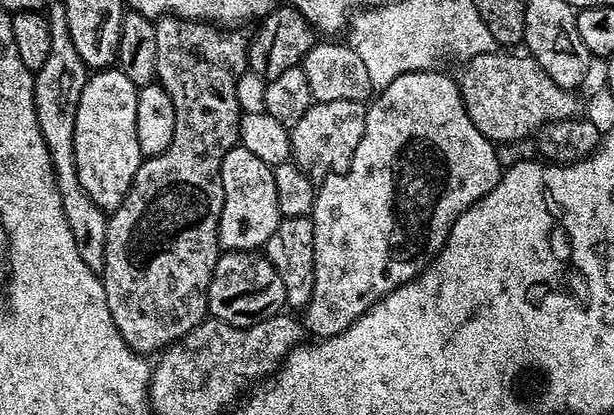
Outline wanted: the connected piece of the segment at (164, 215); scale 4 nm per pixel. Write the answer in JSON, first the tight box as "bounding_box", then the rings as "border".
{"bounding_box":[101,16,248,356],"border":[[[164,16],[155,22],[157,32],[157,72],[155,77],[158,85],[169,92],[169,100],[173,100],[173,112],[175,113],[175,131],[173,132],[173,144],[165,152],[161,152],[152,158],[144,157],[143,163],[137,168],[137,176],[119,207],[110,211],[107,219],[107,231],[105,232],[105,264],[101,281],[105,288],[105,300],[109,304],[109,312],[113,316],[113,324],[121,332],[125,344],[140,356],[151,356],[151,353],[162,352],[168,346],[173,345],[185,336],[189,331],[208,317],[207,289],[209,280],[213,276],[213,268],[217,264],[221,253],[219,245],[219,216],[223,207],[223,185],[219,179],[219,169],[223,163],[225,152],[229,152],[239,141],[239,119],[241,111],[237,98],[237,80],[248,69],[247,47],[248,35],[242,34],[239,28],[220,28],[210,22],[197,22],[193,18],[176,18]]]}

